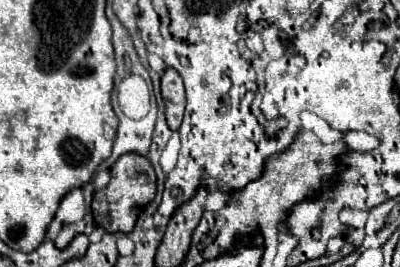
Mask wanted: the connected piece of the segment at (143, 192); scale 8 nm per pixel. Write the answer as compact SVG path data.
M124 154L120 156L120 160L114 164L114 168L110 170L110 184L94 194L92 200L92 214L94 220L100 228L104 228L106 232L132 232L138 214L142 212L142 208L154 200L156 194L156 182L154 182L154 170L148 162L148 158L138 156L138 154Z

